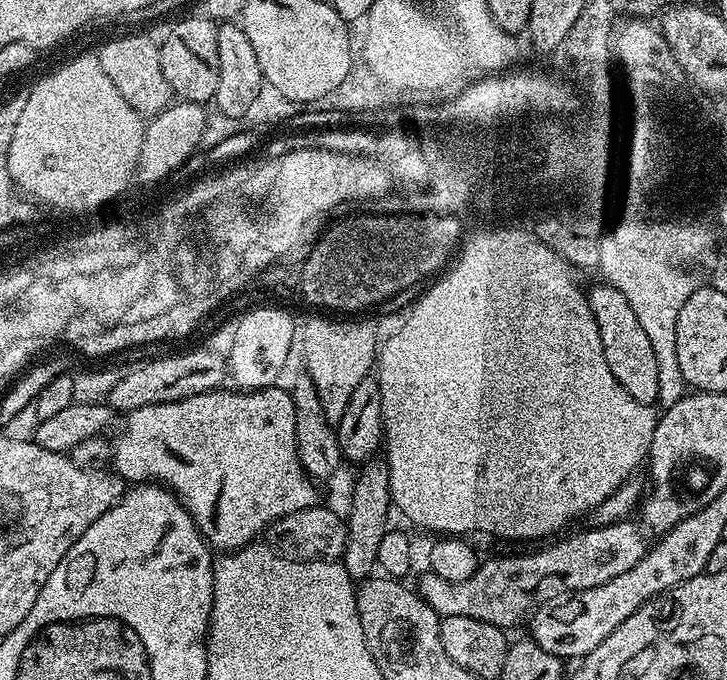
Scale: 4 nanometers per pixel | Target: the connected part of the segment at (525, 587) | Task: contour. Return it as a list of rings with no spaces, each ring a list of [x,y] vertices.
[[[627,520],[600,528],[592,526],[590,530],[572,534],[530,554],[485,559],[466,582],[446,582],[426,570],[418,580],[416,591],[442,618],[476,618],[506,630],[550,598],[562,592],[600,586],[636,565],[646,553],[648,544],[644,542],[639,525],[633,522]]]

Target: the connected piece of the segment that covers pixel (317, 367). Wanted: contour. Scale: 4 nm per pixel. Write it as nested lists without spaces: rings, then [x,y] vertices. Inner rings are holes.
[[[320,314],[304,324],[304,364],[308,367],[307,379],[317,388],[317,397],[321,399],[322,410],[328,421],[339,422],[346,414],[350,394],[362,378],[373,371],[378,360],[378,345],[382,335],[376,324],[368,318],[333,318]]]

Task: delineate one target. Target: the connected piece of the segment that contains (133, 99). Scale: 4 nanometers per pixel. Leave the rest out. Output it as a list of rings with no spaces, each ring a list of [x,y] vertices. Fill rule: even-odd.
[[[120,34],[117,40],[104,44],[98,51],[98,59],[106,78],[114,82],[118,94],[130,102],[130,106],[141,117],[157,116],[164,108],[173,103],[172,87],[166,82],[166,74],[162,74],[160,61],[160,45],[148,36],[134,36],[138,34]]]

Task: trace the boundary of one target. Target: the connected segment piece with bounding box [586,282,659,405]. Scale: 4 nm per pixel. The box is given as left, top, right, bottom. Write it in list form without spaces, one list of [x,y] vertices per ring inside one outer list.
[[[599,282],[587,289],[588,305],[598,322],[598,334],[602,338],[602,354],[606,358],[606,366],[610,366],[610,374],[622,382],[622,390],[634,398],[634,402],[655,405],[659,398],[658,367],[654,358],[650,339],[642,330],[633,307],[626,302],[626,297],[614,286]]]

